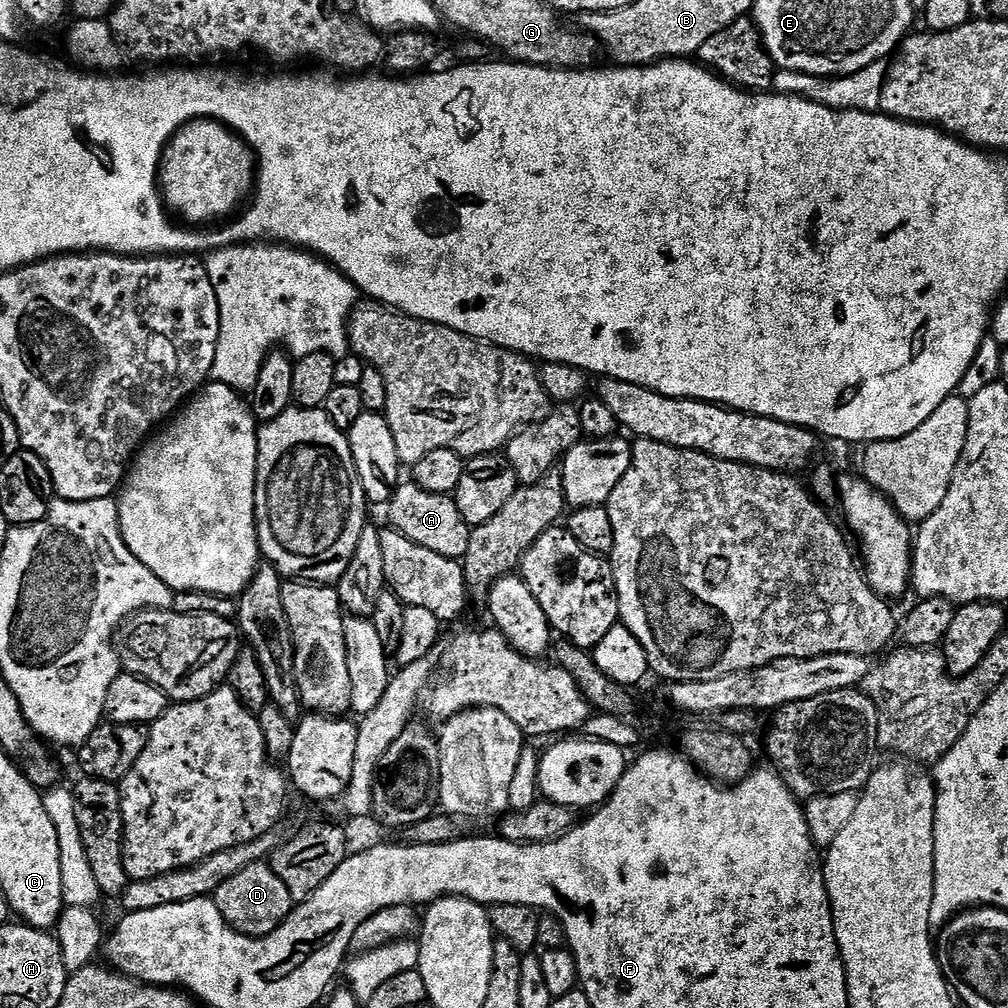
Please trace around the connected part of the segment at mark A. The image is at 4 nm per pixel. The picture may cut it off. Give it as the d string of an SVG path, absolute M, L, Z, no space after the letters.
M404 482L393 491L386 509L389 518L392 519L391 527L410 538L410 542L426 546L426 550L434 550L434 554L442 554L451 560L460 560L466 554L467 544L471 540L470 525L462 518L451 495L428 492L416 482Z

